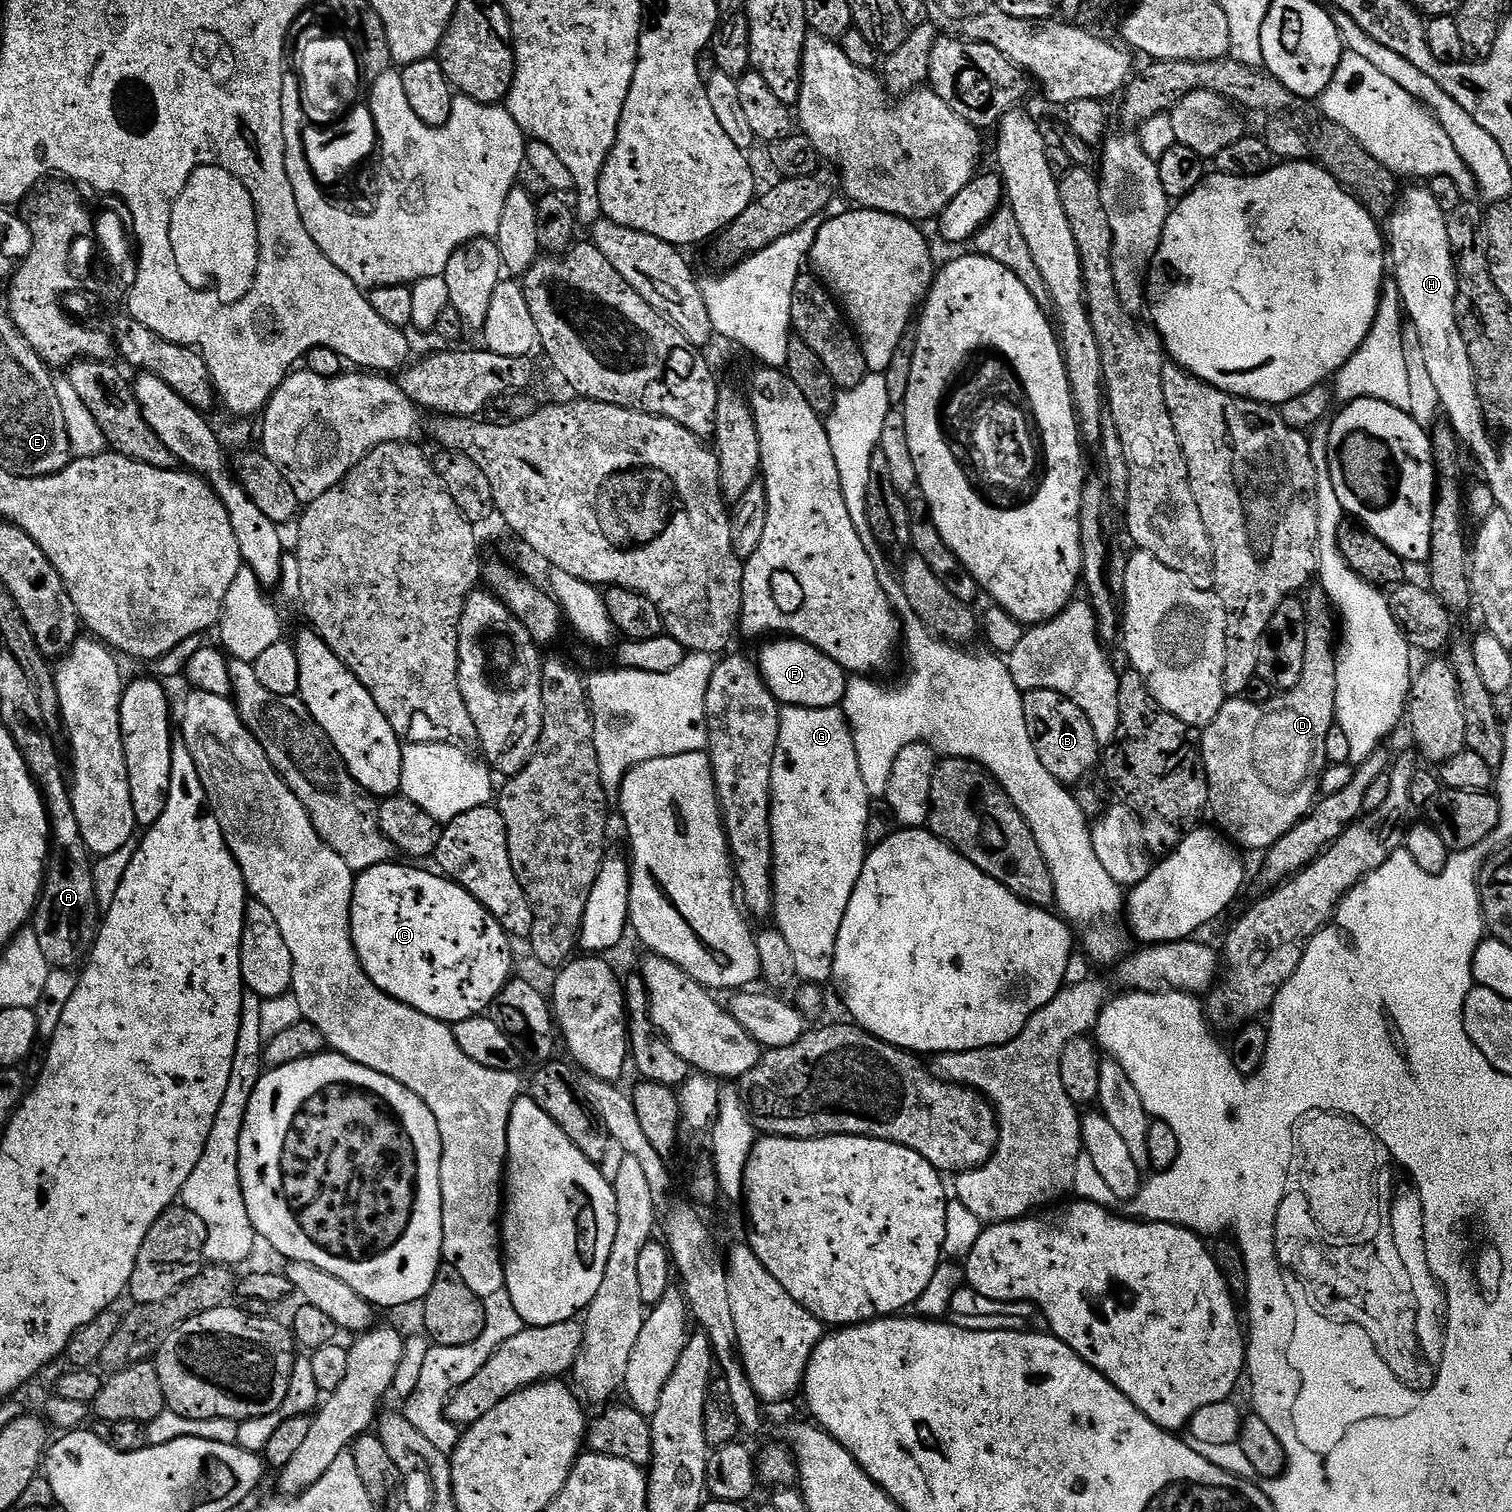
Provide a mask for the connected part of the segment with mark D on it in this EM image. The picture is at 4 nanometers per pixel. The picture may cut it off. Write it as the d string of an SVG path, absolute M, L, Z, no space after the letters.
M1312 586L1307 589L1304 609L1308 623L1306 658L1302 661L1304 669L1298 686L1273 695L1264 704L1252 704L1245 698L1225 699L1222 710L1218 710L1214 722L1203 729L1201 736L1204 737L1198 740L1208 780L1210 816L1212 812L1215 827L1241 849L1267 851L1312 811L1321 795L1319 779L1328 764L1326 737L1336 724L1338 636L1332 633L1334 605L1323 588Z

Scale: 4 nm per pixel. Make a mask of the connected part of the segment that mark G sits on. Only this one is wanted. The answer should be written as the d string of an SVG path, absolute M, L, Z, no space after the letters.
M781 707L778 746L774 750L774 766L772 767L772 916L775 927L782 934L782 938L786 938L790 950L794 950L796 974L801 981L804 979L805 985L824 986L824 983L827 985L831 981L838 930L842 930L842 918L846 918L846 906L850 906L850 898L858 886L858 878L862 874L864 860L870 851L870 845L866 838L869 803L870 797L866 790L866 782L862 782L862 770L858 770L858 754L854 750L852 726L844 716L843 707Z

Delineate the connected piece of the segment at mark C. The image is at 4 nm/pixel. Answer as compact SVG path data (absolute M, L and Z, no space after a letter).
M396 863L379 864L370 870L359 873L355 877L352 886L352 913L350 914L352 941L354 942L354 950L366 970L366 974L372 979L374 986L381 988L382 991L390 994L398 1002L402 1002L406 1006L410 1006L430 1018L443 1020L449 1026L455 1026L458 1022L462 1022L466 1018L474 1018L475 1016L487 1013L491 1009L494 998L498 998L500 991L506 987L509 980L513 979L513 941L510 939L508 933L505 932L502 925L460 884L454 883L447 876L437 874L435 871L432 871L433 873L423 872L420 868L407 868L404 864Z

